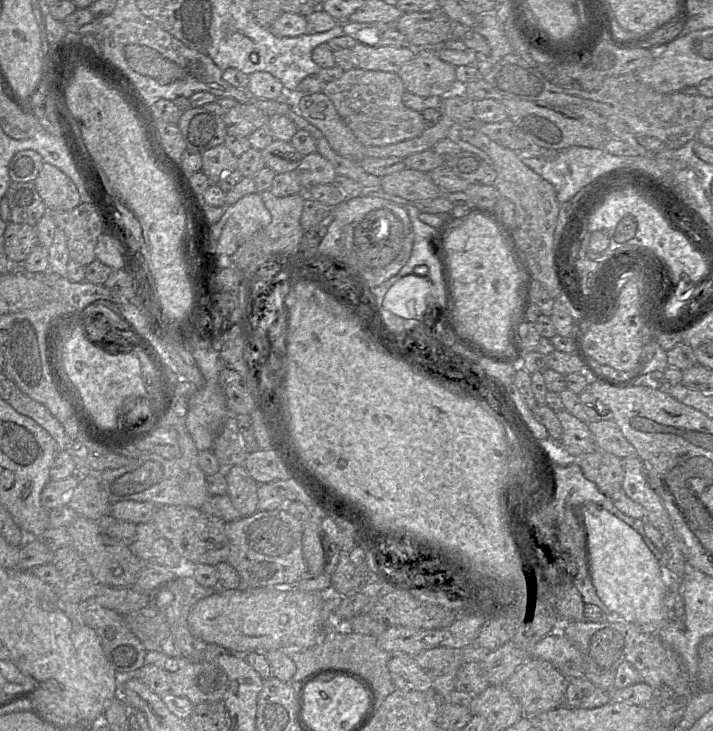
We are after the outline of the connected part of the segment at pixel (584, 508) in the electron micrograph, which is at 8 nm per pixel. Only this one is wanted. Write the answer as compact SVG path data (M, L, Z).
M583 503L577 507L577 518L583 526L586 537L586 552L589 574L600 600L622 620L641 628L659 627L666 618L666 605L671 612L668 594L670 579L638 532L618 519L606 509L594 503Z

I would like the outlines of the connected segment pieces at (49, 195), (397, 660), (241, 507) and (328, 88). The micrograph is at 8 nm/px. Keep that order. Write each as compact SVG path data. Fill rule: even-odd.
M49 163L43 164L34 185L50 212L69 211L80 204L80 195L72 180Z
M391 654L388 670L396 689L421 692L432 690L433 679L419 666L414 656Z
M244 465L225 469L228 484L227 494L242 516L258 511L258 483L249 475Z
M357 67L326 84L324 93L339 116L365 147L396 144L420 136L426 126L420 112L403 104L404 84L397 73L363 70Z

